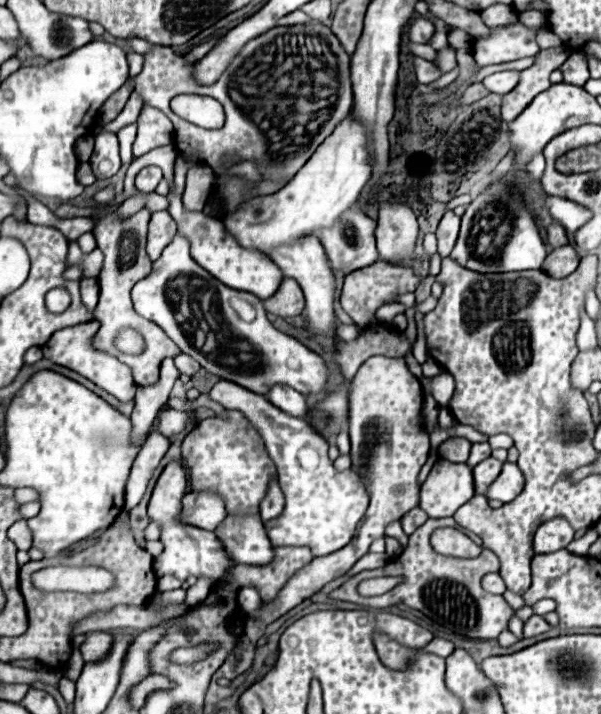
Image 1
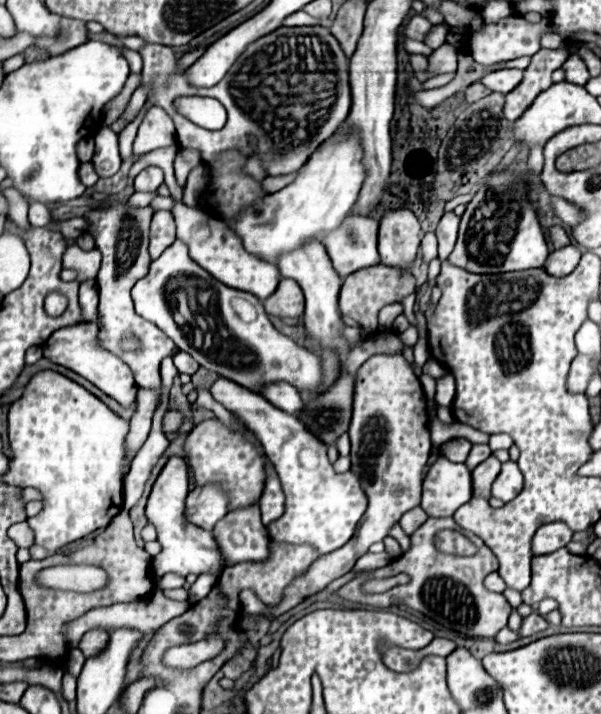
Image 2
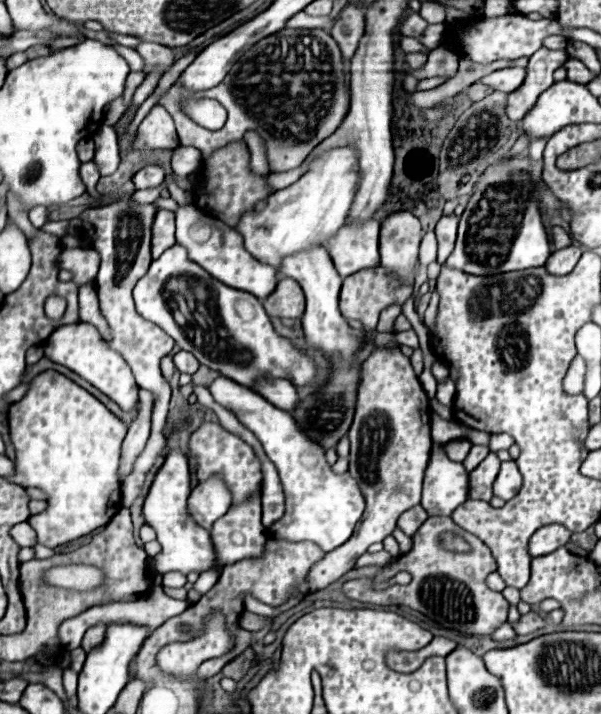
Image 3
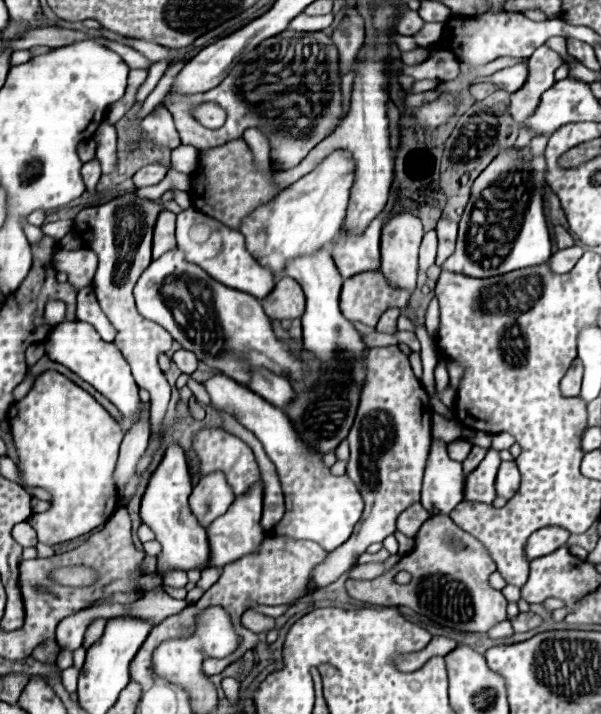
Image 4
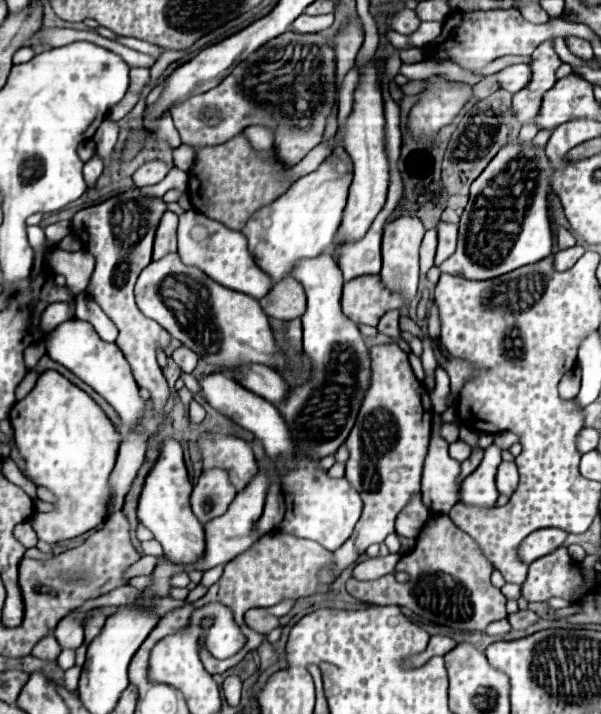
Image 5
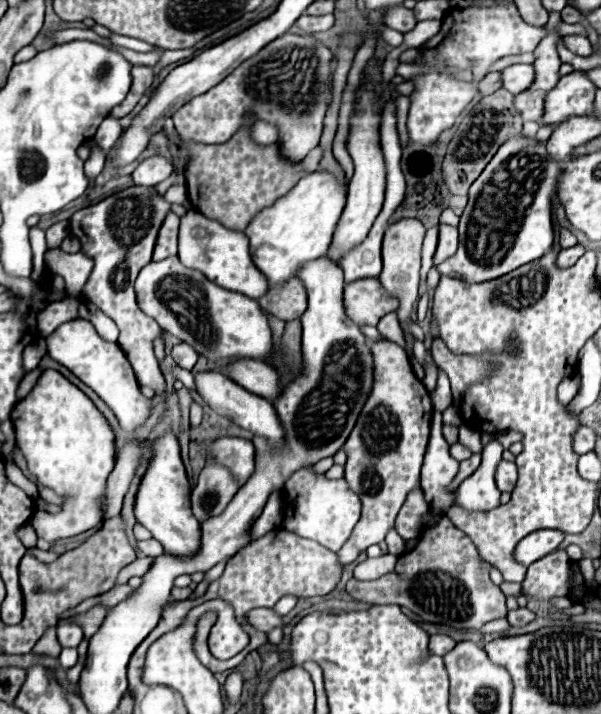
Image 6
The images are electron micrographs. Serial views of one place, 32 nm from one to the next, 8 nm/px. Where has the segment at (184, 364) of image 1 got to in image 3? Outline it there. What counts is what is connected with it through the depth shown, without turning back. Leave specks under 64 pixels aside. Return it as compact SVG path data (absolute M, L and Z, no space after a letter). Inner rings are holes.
M180 350L180 352L174 354L174 364L184 374L194 374L198 370L198 366L200 366L198 360L190 352L184 352L184 350Z

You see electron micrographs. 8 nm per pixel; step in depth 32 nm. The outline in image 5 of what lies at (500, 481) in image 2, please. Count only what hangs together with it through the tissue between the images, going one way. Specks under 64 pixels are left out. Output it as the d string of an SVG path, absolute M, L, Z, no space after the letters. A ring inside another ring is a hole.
M502 462L496 474L496 488L504 496L512 496L518 488L518 468L514 462Z

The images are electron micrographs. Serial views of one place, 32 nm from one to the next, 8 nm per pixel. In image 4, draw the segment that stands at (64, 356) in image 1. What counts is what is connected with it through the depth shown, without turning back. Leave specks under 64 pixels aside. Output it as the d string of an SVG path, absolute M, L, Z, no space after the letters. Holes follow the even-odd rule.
M66 322L58 324L50 336L46 338L46 356L66 368L70 368L74 374L78 374L82 380L92 384L98 392L102 392L112 404L118 406L118 410L124 416L138 416L142 410L140 398L138 398L138 386L130 374L130 366L122 358L122 354L108 342L100 338L100 334L94 330L88 322Z

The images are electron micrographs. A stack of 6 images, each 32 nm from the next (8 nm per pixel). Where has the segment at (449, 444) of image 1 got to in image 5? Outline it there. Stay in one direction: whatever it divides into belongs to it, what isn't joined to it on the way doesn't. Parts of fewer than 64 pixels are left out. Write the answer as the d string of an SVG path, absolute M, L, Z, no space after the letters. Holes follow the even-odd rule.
M452 442L450 444L450 456L454 458L454 460L458 460L458 462L462 462L462 460L466 460L468 456L470 456L470 452L472 452L472 448L466 444L466 442Z

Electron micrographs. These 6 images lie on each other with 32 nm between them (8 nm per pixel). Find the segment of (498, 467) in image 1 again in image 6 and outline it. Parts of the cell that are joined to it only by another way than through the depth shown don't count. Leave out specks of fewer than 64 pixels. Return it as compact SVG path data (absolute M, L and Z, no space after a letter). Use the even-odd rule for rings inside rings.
M496 440L484 446L478 472L474 472L474 476L468 476L458 486L454 504L466 510L492 510L500 506L500 490L494 484L494 472L502 460L502 450L504 448Z

